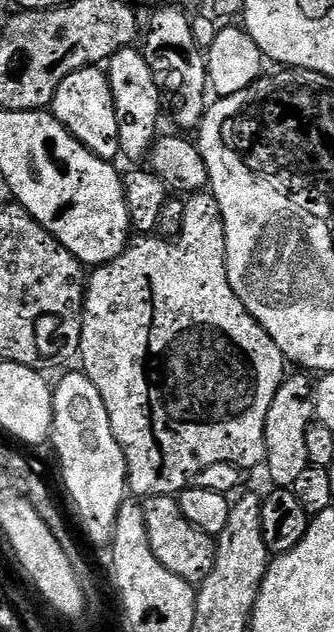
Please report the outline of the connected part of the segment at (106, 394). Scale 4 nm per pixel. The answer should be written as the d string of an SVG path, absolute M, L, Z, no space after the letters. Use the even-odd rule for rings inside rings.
M196 193L185 202L185 219L182 221L181 233L176 239L164 239L152 233L133 238L119 257L109 263L99 264L93 271L96 272L93 275L91 272L86 279L84 328L80 338L78 363L84 374L90 377L90 381L94 381L94 389L102 393L102 405L106 405L110 429L114 429L114 437L126 457L129 492L136 497L176 497L187 487L193 486L202 469L210 469L210 465L232 463L241 469L260 467L267 457L264 440L266 417L275 394L285 381L286 360L278 345L274 345L266 329L262 329L262 325L258 325L255 317L244 308L230 285L226 269L226 229L222 221L222 209L218 209L215 197L210 193Z

